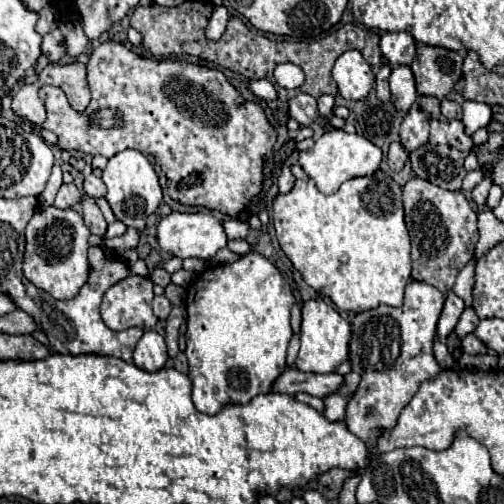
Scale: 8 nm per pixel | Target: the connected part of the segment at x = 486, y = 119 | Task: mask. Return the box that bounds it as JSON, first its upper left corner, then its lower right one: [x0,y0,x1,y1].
[462,101,492,135]

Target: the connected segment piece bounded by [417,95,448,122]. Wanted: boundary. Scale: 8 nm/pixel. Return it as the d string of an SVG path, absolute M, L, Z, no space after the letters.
M419 95L417 99L419 107L428 112L433 119L441 122L448 121L441 113L440 101L433 96Z

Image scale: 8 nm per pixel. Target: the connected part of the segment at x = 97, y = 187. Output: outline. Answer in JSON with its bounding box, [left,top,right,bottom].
[84,175,106,197]

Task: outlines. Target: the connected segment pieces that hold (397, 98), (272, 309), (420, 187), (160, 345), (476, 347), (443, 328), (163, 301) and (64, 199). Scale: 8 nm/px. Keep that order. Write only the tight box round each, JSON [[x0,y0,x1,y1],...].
[[390,65,416,111],[186,251,294,415],[404,177,478,293],[134,331,166,371],[462,333,486,355],[438,293,464,343],[152,295,172,319],[54,183,82,209]]

